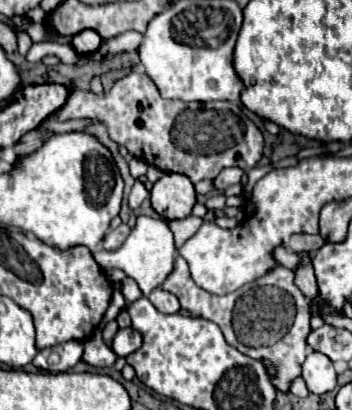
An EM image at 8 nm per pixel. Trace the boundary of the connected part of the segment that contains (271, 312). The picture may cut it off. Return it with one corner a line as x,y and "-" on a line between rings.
177,256
175,270
163,284
167,292
179,298
181,308
191,310
193,316
207,318
219,324
233,348
257,360
271,360
271,364
277,368
277,376
271,376
277,390
289,390
289,382
301,374
301,364
307,356
307,336
311,332
313,316
309,300
295,284
295,264
289,264
289,260
293,258
287,258
283,268
279,268
279,272
271,272
271,276
249,282
231,294
215,296
193,282
187,262

